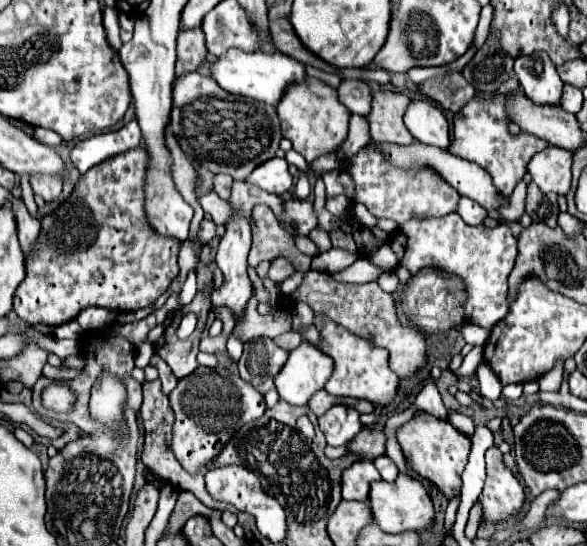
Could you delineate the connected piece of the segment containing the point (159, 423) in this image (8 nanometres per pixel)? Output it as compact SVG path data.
M158 380L144 384L144 402L140 406L140 416L142 416L142 426L144 426L144 450L142 450L142 462L144 462L144 466L150 472L154 472L162 482L170 482L172 488L176 488L176 490L188 490L198 500L202 500L204 506L216 508L216 500L208 494L208 490L204 486L204 470L200 470L194 476L188 474L180 466L180 462L174 458L174 454L170 450L170 438L172 438L172 426L174 426L174 412L170 408L168 396L162 394L162 386L160 386Z

